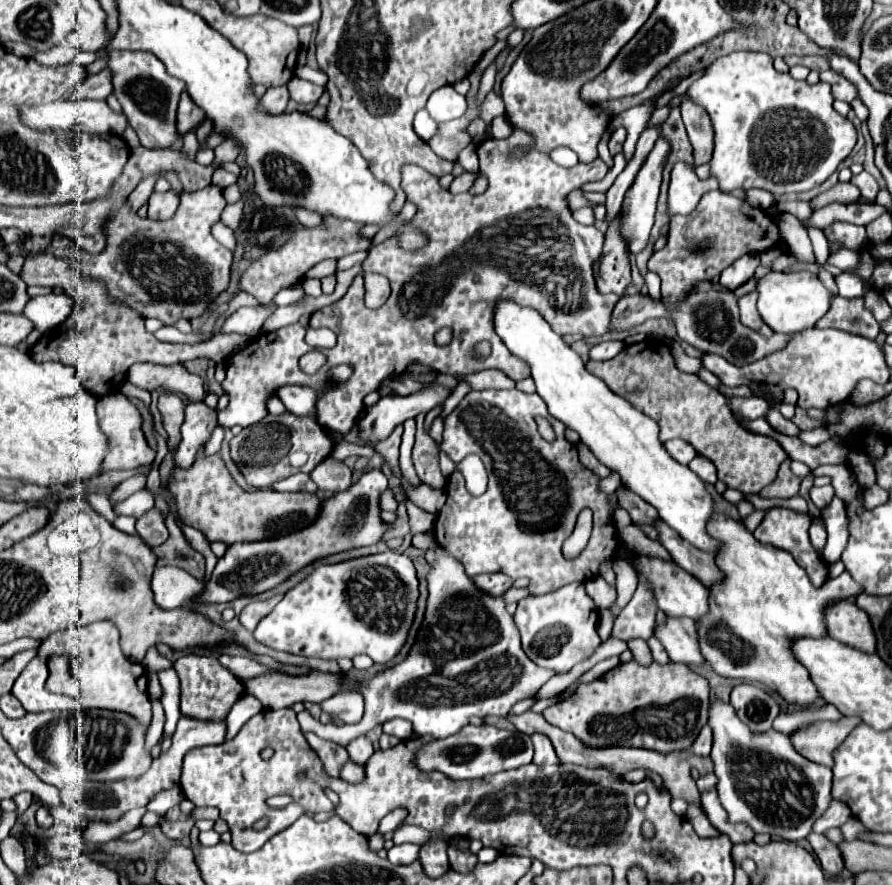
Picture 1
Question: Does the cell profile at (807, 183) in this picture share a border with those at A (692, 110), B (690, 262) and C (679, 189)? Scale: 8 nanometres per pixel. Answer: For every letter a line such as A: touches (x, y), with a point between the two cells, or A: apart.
A: touches (711, 122)
B: touches (725, 191)
C: touches (716, 179)

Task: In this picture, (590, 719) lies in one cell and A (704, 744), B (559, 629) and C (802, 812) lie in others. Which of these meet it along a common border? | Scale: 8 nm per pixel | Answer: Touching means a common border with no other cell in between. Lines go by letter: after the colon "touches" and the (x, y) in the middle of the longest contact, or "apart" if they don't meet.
A: touches (696, 737)
B: apart
C: touches (708, 710)

